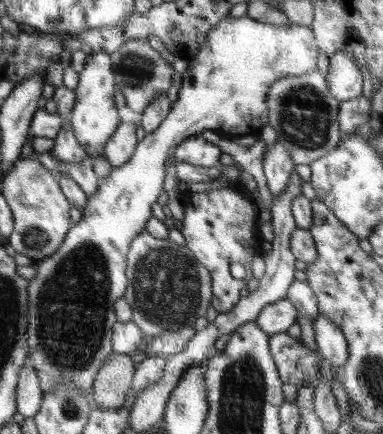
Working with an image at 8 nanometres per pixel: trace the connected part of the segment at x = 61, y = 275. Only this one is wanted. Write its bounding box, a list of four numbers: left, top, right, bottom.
[27,17,324,397]

